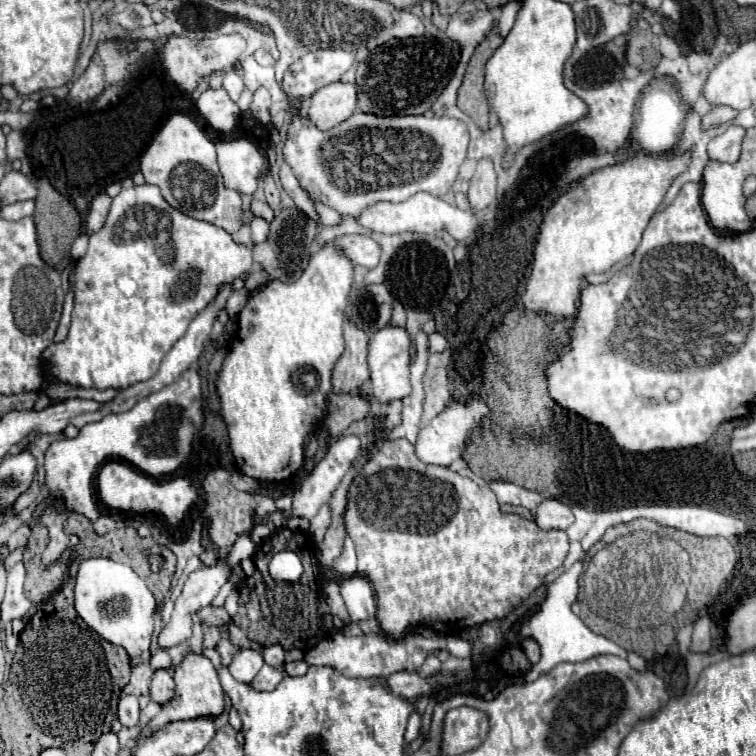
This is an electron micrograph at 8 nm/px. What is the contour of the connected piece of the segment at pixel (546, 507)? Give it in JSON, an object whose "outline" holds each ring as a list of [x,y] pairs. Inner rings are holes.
{"outline":[[[544,499],[538,507],[536,523],[542,529],[568,529],[574,523],[574,513],[556,499]]]}

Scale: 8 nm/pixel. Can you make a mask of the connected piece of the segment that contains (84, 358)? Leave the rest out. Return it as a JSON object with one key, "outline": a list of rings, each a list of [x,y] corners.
{"outline":[[[132,185],[128,189],[122,189],[110,207],[110,215],[104,223],[104,227],[100,231],[96,231],[94,235],[90,235],[90,245],[88,245],[88,253],[78,259],[76,269],[74,269],[74,311],[72,311],[72,323],[70,323],[70,331],[64,343],[52,343],[48,347],[48,351],[44,351],[44,361],[46,361],[46,369],[56,375],[60,381],[66,381],[70,385],[76,387],[84,387],[84,389],[126,389],[134,383],[140,383],[144,379],[150,379],[156,373],[156,367],[160,365],[160,359],[168,353],[168,347],[172,347],[172,343],[176,343],[176,339],[180,339],[180,335],[184,335],[184,331],[188,329],[190,319],[194,319],[210,301],[212,295],[216,295],[216,291],[220,289],[222,283],[226,281],[234,281],[236,277],[248,273],[252,269],[252,251],[234,243],[230,233],[226,233],[224,229],[212,225],[212,223],[204,223],[198,219],[192,219],[184,213],[180,213],[178,209],[170,207],[166,203],[166,199],[160,195],[160,189],[156,185]]]}

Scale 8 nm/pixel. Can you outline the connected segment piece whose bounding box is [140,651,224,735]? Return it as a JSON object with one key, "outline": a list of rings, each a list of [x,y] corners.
{"outline":[[[188,651],[182,659],[180,665],[174,667],[174,683],[176,683],[176,697],[172,703],[164,705],[160,715],[156,715],[144,729],[140,735],[148,735],[154,729],[164,727],[170,721],[180,721],[180,719],[196,719],[200,715],[220,715],[224,711],[224,689],[220,685],[218,673],[214,669],[214,665],[210,663],[208,657],[204,657],[202,653],[194,653]]]}

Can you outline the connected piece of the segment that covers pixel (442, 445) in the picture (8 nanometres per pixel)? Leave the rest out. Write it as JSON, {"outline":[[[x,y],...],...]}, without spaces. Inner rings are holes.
{"outline":[[[484,391],[480,395],[480,399],[474,399],[470,405],[460,405],[460,403],[448,405],[436,419],[432,419],[426,427],[420,429],[418,439],[414,443],[418,459],[422,463],[428,463],[428,465],[444,465],[444,467],[448,467],[450,463],[454,463],[456,459],[460,459],[462,449],[464,449],[464,441],[472,435],[472,431],[480,425],[480,421],[488,413],[490,413],[490,409],[486,405]]]}

